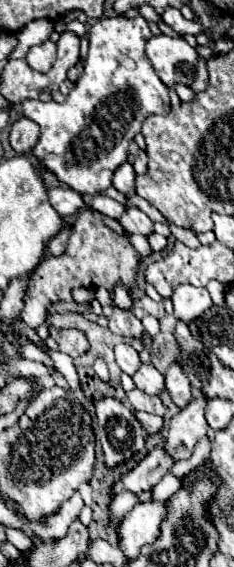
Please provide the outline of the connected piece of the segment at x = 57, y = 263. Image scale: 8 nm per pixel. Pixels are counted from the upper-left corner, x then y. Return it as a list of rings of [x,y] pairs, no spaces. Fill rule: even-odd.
[[[84,209],[78,213],[72,235],[68,239],[66,251],[58,257],[48,255],[38,267],[28,275],[28,287],[24,293],[24,307],[20,317],[34,329],[44,323],[44,313],[50,305],[58,301],[72,301],[74,287],[106,287],[114,289],[114,283],[120,279],[126,287],[136,283],[136,265],[140,263],[140,253],[126,241],[126,231],[116,219],[108,219],[94,213],[92,209]]]

